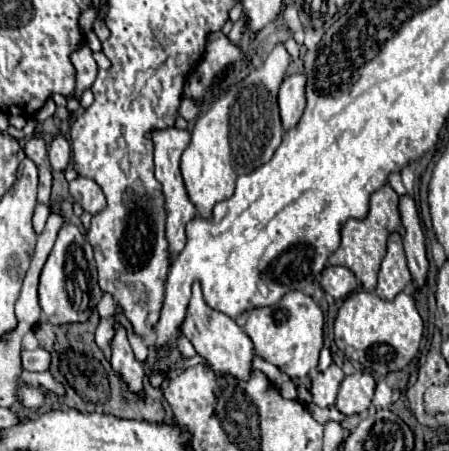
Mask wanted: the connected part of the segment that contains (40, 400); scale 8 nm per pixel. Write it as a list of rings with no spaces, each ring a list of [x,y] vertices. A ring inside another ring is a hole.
[[[22,386],[20,388],[22,392],[22,404],[30,410],[36,410],[44,404],[44,392],[42,388],[34,388],[34,386]]]

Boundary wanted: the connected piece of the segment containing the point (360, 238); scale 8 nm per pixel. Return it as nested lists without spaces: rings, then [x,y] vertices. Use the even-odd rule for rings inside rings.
[[[384,184],[380,190],[376,190],[370,198],[370,212],[366,218],[352,218],[342,226],[342,238],[336,248],[336,252],[330,254],[328,262],[334,266],[346,266],[348,270],[354,272],[358,282],[372,292],[376,288],[376,274],[380,268],[380,262],[386,254],[386,240],[390,232],[396,230],[400,224],[400,214],[398,214],[398,194],[392,190],[390,184]]]

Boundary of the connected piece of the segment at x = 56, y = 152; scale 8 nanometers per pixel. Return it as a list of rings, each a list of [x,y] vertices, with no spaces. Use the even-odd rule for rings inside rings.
[[[56,134],[52,142],[48,144],[48,156],[50,156],[50,166],[54,170],[64,170],[70,164],[70,144],[62,134]]]

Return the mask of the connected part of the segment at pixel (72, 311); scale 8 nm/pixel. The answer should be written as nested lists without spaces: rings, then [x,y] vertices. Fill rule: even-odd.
[[[64,224],[58,232],[56,244],[44,264],[38,286],[40,308],[50,320],[50,324],[66,324],[66,322],[84,322],[90,318],[98,300],[102,298],[102,290],[94,272],[92,246],[84,238],[84,234],[74,224]]]

